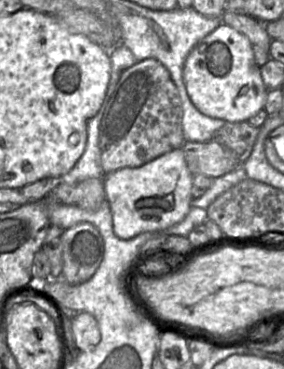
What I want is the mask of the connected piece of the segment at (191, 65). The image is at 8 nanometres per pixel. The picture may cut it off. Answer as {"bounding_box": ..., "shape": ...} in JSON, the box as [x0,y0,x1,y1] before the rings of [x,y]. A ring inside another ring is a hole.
{"bounding_box":[183,24,267,122],"shape":[[[221,24],[188,54],[183,67],[188,96],[199,112],[225,122],[245,122],[264,110],[267,92],[248,38]]]}

